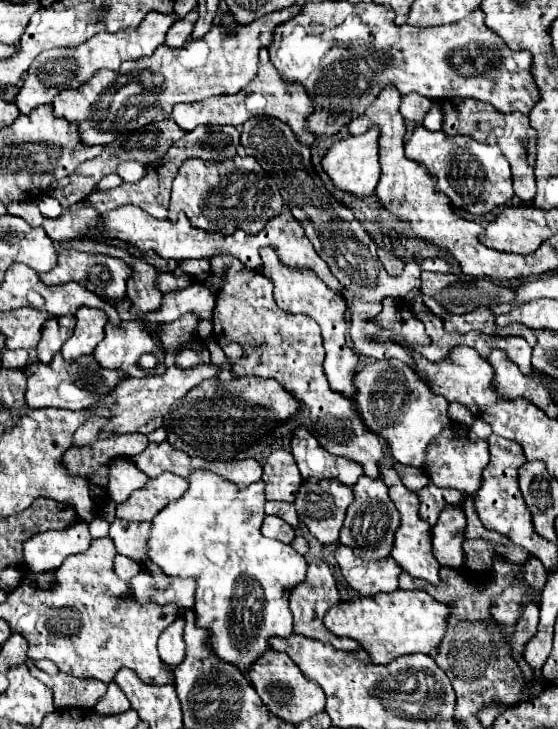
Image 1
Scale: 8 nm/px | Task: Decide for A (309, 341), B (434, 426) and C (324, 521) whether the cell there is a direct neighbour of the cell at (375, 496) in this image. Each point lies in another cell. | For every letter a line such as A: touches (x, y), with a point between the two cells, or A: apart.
A: touches (371, 477)
B: apart
C: touches (345, 513)

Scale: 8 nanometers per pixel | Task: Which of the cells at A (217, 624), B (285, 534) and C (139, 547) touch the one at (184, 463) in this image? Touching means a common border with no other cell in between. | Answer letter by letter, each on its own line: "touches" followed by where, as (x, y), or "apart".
A: touches (190, 472)
B: apart
C: apart

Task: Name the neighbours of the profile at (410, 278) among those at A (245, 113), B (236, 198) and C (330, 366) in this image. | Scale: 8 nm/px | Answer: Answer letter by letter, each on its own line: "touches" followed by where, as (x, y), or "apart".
A: touches (284, 124)
B: touches (268, 174)
C: touches (347, 314)

